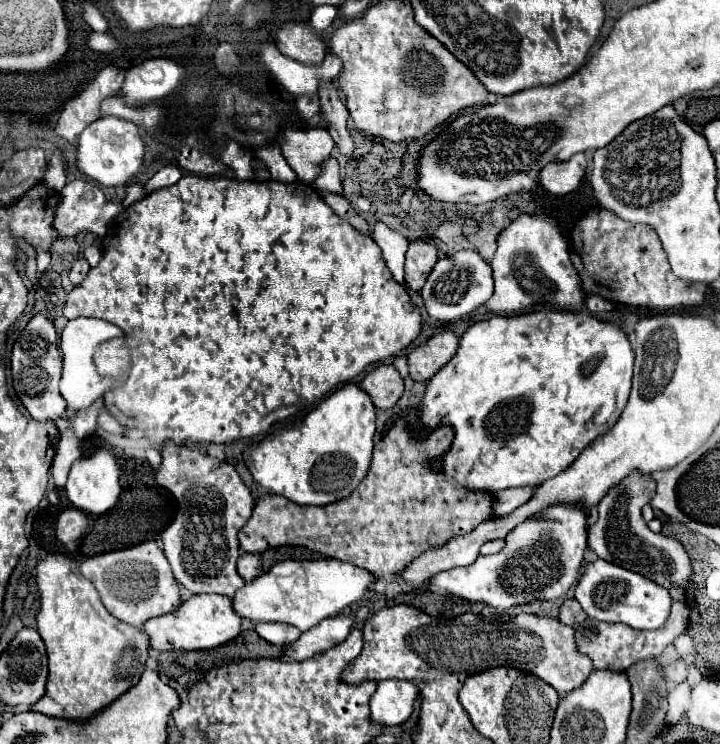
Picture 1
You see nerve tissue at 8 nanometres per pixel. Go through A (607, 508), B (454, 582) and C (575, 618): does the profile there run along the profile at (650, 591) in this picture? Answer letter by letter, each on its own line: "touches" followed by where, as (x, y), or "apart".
A: touches (634, 571)
B: touches (579, 574)
C: touches (581, 607)

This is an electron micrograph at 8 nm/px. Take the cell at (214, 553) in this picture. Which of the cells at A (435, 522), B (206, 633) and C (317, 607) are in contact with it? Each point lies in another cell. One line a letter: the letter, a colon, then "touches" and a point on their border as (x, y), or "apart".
A: touches (242, 526)
B: touches (211, 593)
C: touches (238, 589)

